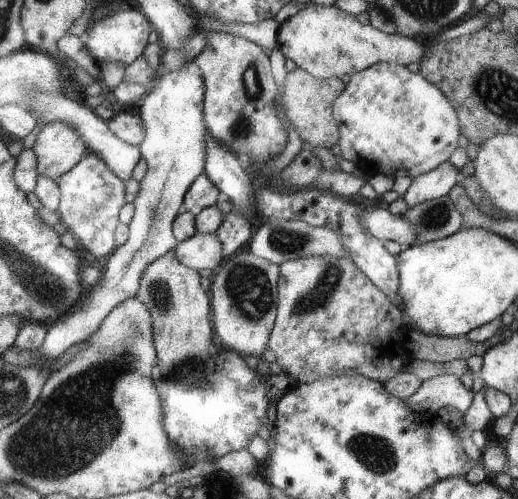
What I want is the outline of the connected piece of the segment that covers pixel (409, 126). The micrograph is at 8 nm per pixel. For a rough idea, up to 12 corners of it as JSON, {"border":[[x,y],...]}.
{"border":[[381,62],[333,104],[362,176],[420,179],[460,146],[438,85]]}

